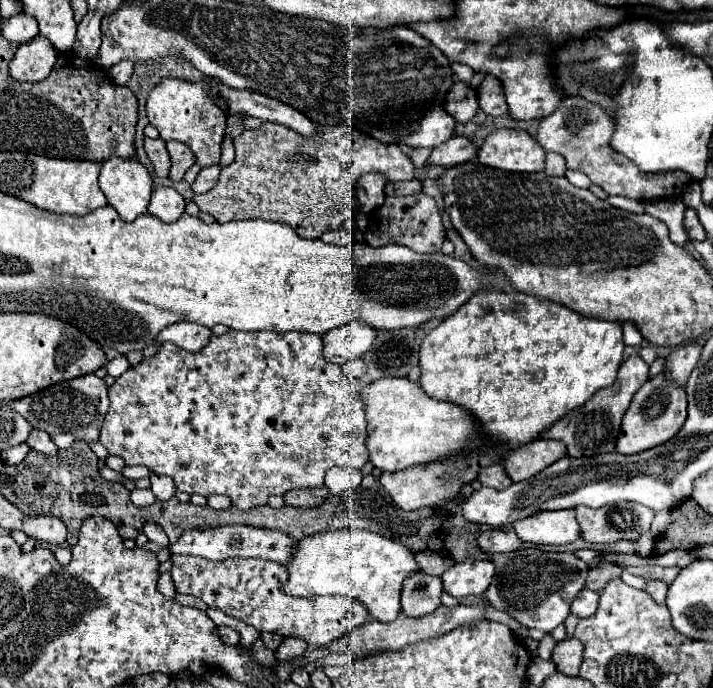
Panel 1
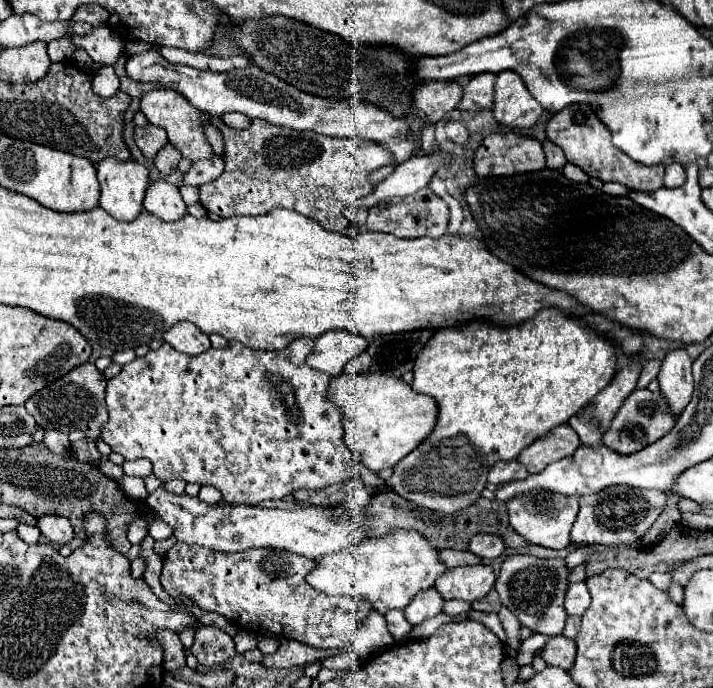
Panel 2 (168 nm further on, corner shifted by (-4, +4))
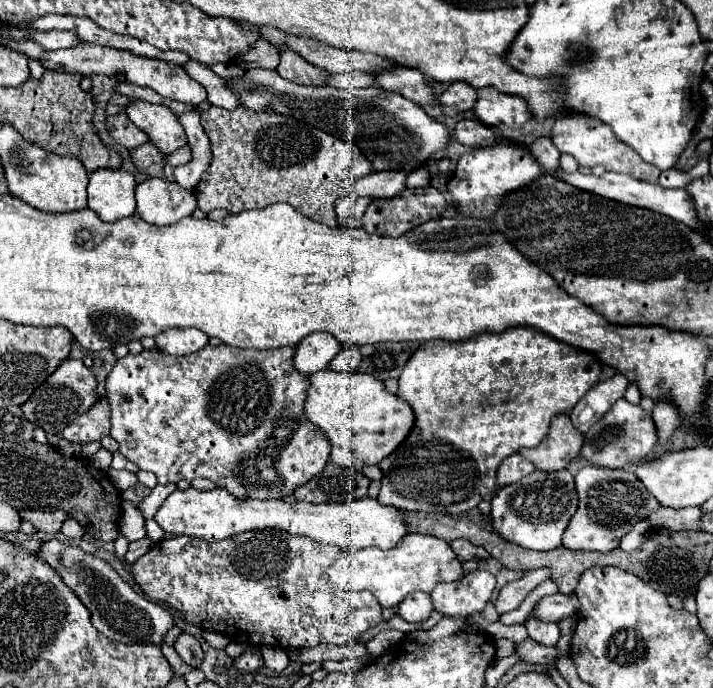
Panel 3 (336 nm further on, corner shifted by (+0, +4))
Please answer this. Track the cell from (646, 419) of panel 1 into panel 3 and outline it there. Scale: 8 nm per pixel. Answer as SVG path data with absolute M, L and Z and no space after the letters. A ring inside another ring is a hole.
M620 398L608 410L608 414L584 434L584 446L580 454L590 464L596 464L596 466L624 468L630 464L638 464L642 458L646 458L648 452L656 448L656 444L658 444L658 432L652 416L646 410L642 410L642 406L634 406L628 400Z

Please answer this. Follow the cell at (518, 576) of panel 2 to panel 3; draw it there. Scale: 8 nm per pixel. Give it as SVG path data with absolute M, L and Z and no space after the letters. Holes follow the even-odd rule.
M530 616L526 620L526 628L528 628L530 638L534 638L536 642L540 642L544 646L556 646L560 640L560 628L554 622L544 622L540 618Z

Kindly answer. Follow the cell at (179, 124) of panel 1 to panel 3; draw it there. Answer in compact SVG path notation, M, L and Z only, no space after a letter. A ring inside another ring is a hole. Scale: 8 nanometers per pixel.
M132 100L126 106L128 118L150 136L150 142L160 148L164 154L186 146L186 132L178 116L160 104L150 104L144 100Z

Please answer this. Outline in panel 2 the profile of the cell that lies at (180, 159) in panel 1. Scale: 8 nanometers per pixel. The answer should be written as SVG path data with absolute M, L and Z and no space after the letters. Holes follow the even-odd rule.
M166 144L166 146L154 156L154 166L156 166L164 176L168 176L168 174L172 174L172 172L176 170L176 164L178 164L180 158L182 158L182 154L180 154L172 144Z

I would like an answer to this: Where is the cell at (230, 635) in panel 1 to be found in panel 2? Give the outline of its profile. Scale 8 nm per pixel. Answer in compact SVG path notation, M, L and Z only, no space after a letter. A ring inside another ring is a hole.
M200 626L194 636L192 654L202 666L216 666L234 654L234 640L218 628Z

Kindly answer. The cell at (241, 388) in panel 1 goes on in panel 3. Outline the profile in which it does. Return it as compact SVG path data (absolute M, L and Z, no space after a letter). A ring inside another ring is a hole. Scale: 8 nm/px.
M228 344L206 346L188 356L170 356L158 348L128 354L114 364L106 378L104 396L112 410L110 436L118 442L122 456L134 462L140 470L154 472L158 484L208 478L218 488L224 488L238 498L284 498L320 474L332 452L330 440L326 440L326 436L322 436L322 432L306 418L304 402L310 378L294 368L294 354L294 346L276 350L242 350ZM212 400L220 400L224 410L220 410L220 404L214 408ZM258 456L260 468L276 468L278 476L274 482L268 484L262 478L250 478L246 474L250 464L258 462Z

